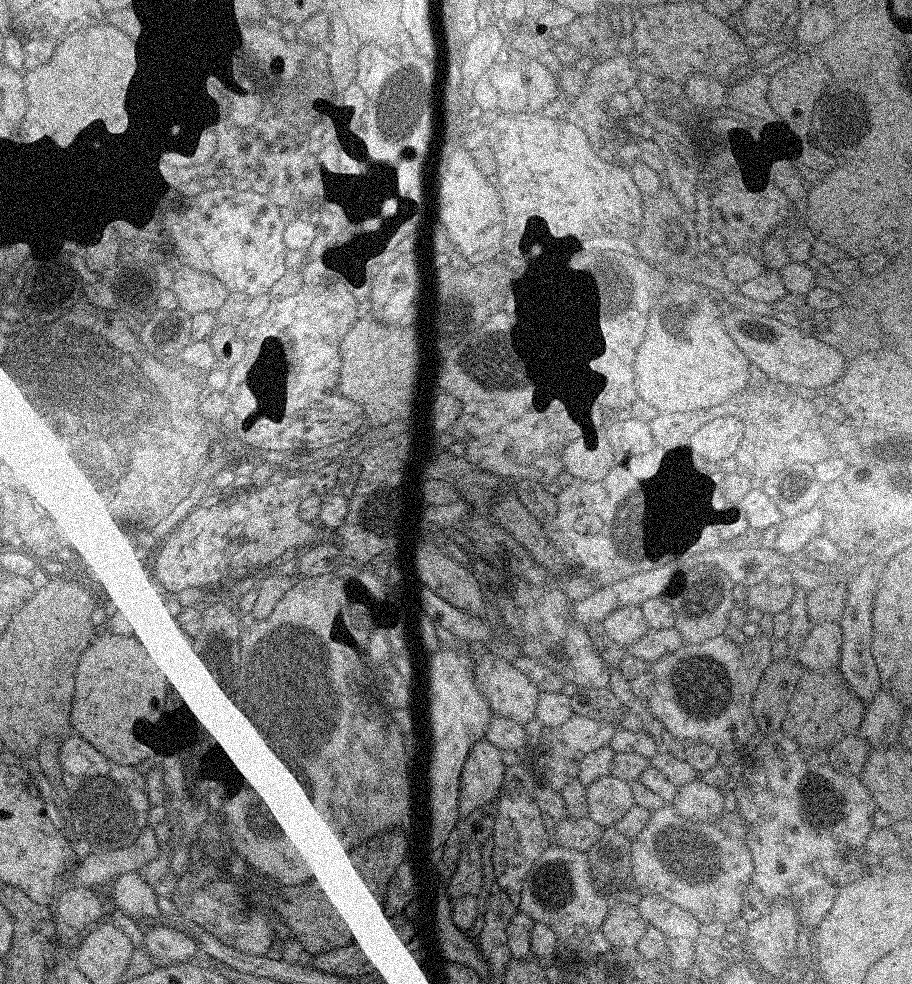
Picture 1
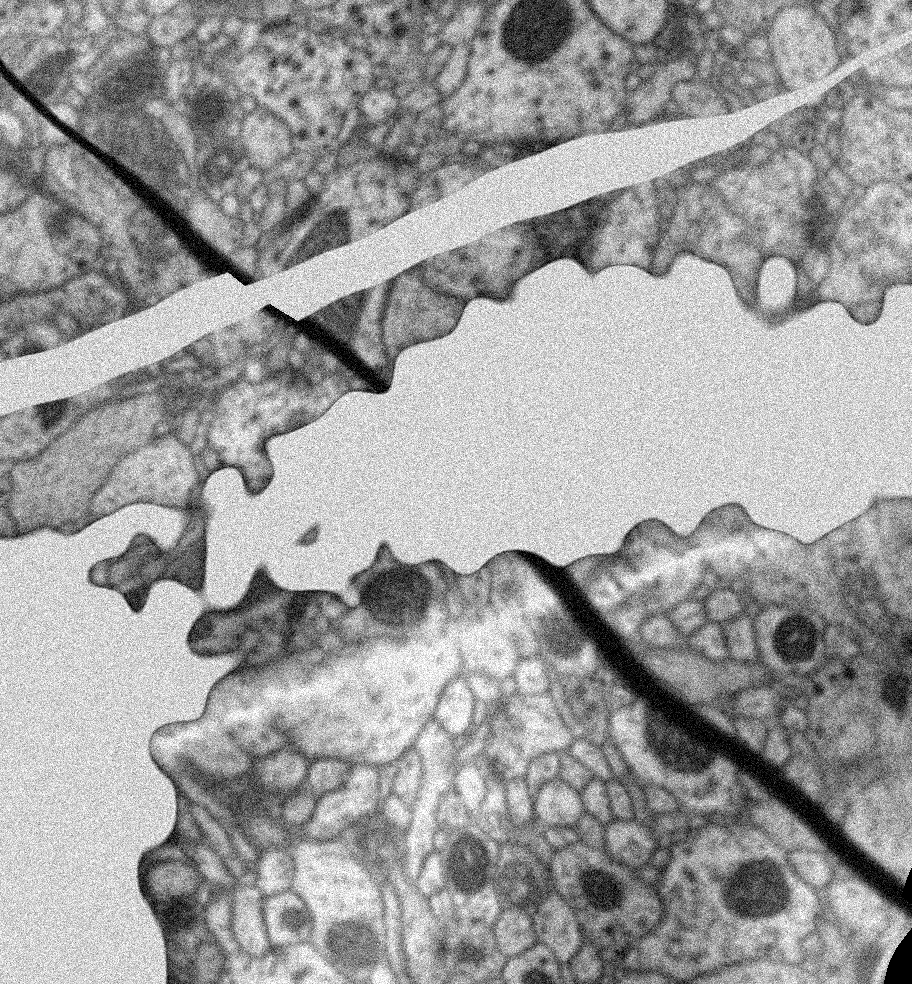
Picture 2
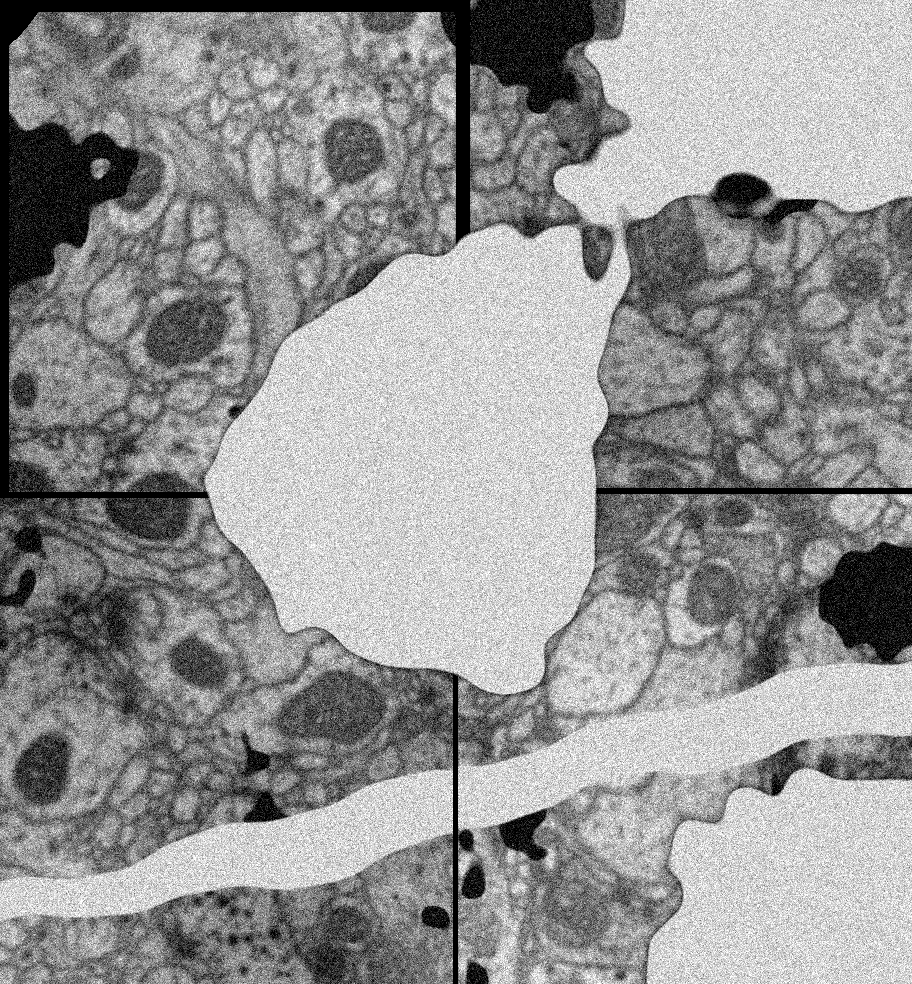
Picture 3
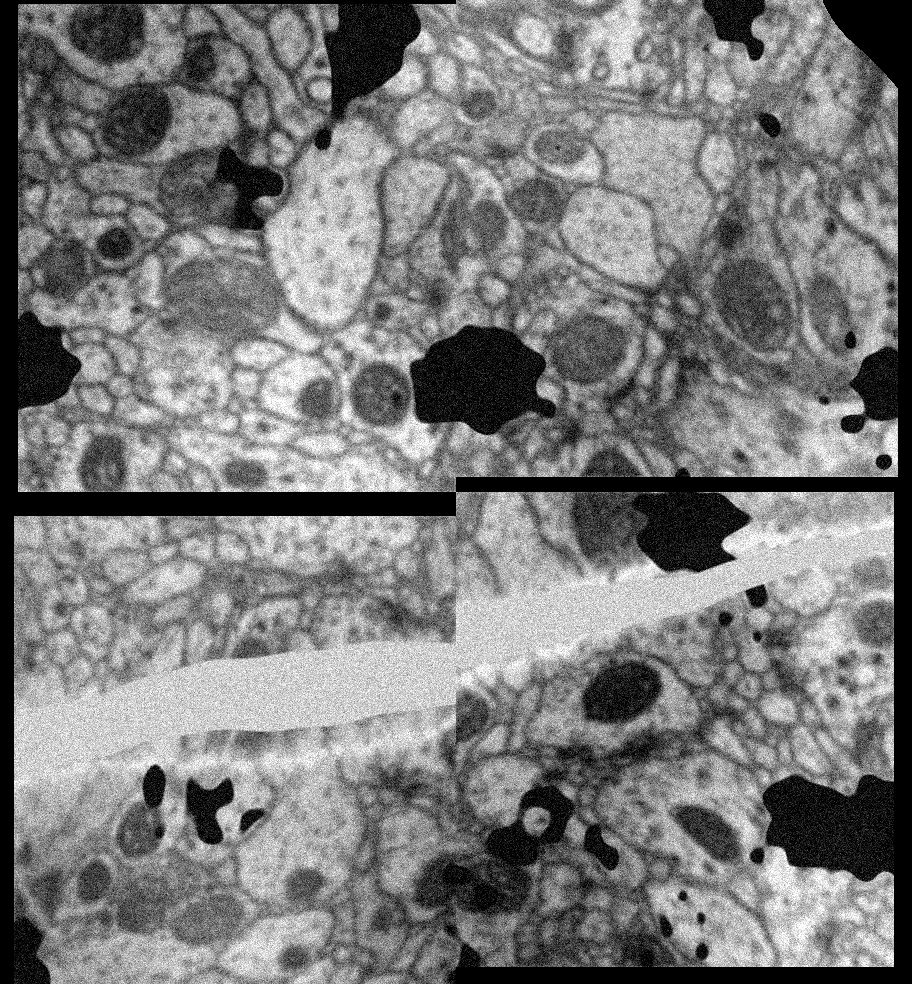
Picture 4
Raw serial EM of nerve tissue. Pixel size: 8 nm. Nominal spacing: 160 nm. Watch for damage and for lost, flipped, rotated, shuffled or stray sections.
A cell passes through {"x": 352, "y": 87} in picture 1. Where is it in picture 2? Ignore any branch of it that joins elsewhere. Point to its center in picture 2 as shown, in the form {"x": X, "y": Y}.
{"x": 457, "y": 32}

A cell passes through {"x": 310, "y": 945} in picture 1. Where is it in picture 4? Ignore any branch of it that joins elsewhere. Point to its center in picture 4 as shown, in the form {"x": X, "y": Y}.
{"x": 410, "y": 189}

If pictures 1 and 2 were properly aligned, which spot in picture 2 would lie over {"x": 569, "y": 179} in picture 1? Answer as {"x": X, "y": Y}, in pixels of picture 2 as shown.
{"x": 720, "y": 244}

